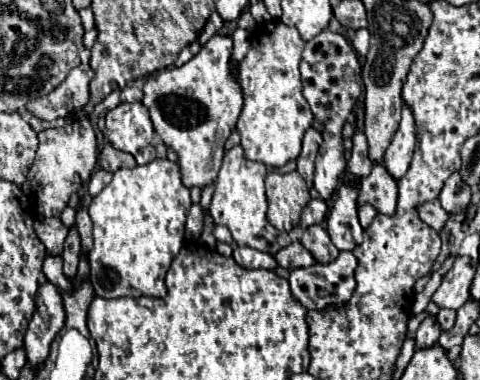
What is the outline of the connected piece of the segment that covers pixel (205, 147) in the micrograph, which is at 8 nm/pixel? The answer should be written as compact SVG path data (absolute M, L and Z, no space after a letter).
M216 33L182 67L164 69L148 77L142 91L142 103L150 111L154 131L178 153L182 183L200 189L214 183L224 157L224 143L244 105L240 79L232 65L232 39Z

